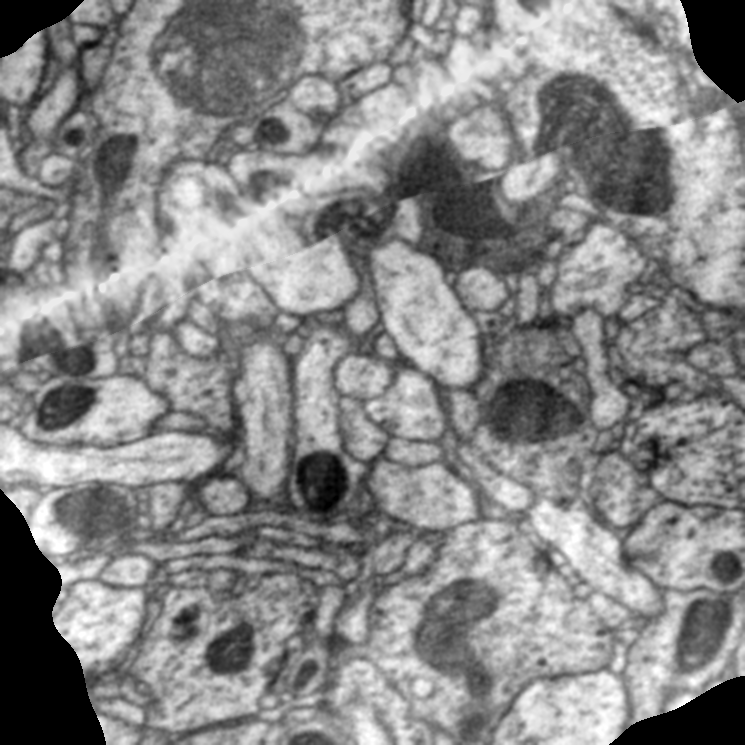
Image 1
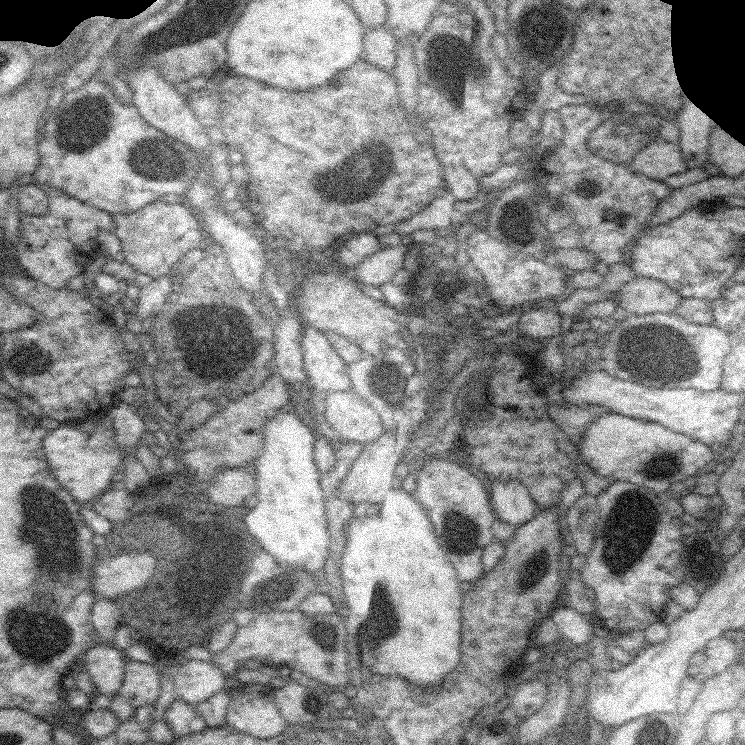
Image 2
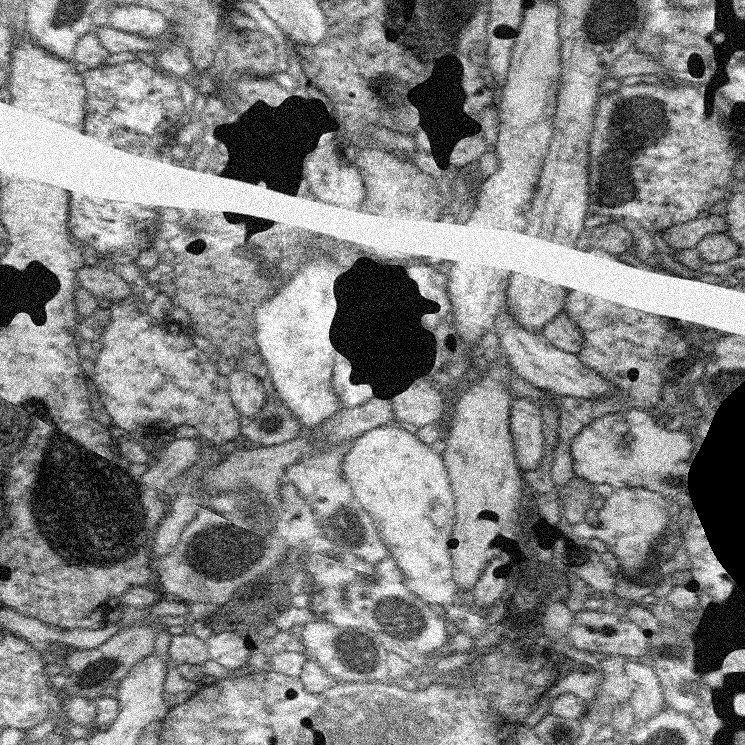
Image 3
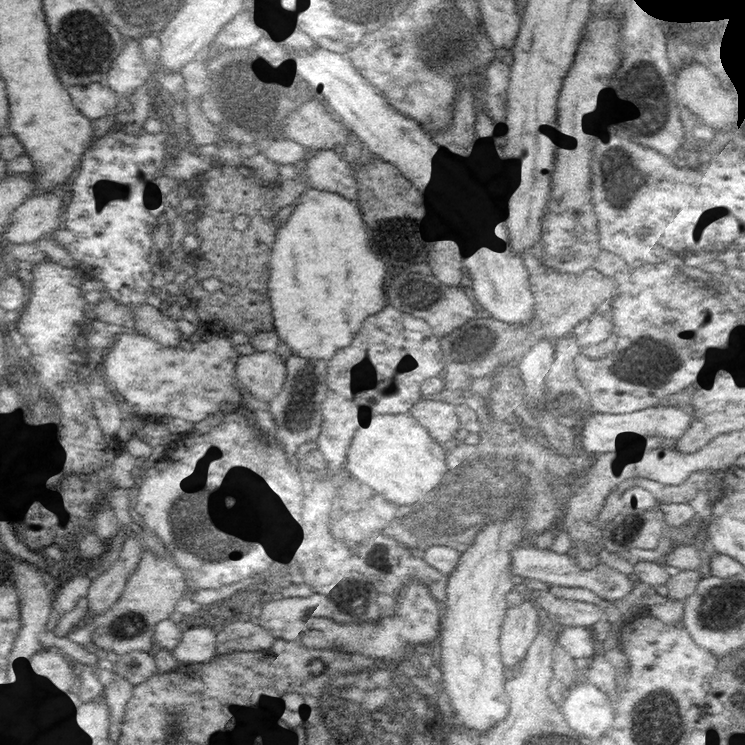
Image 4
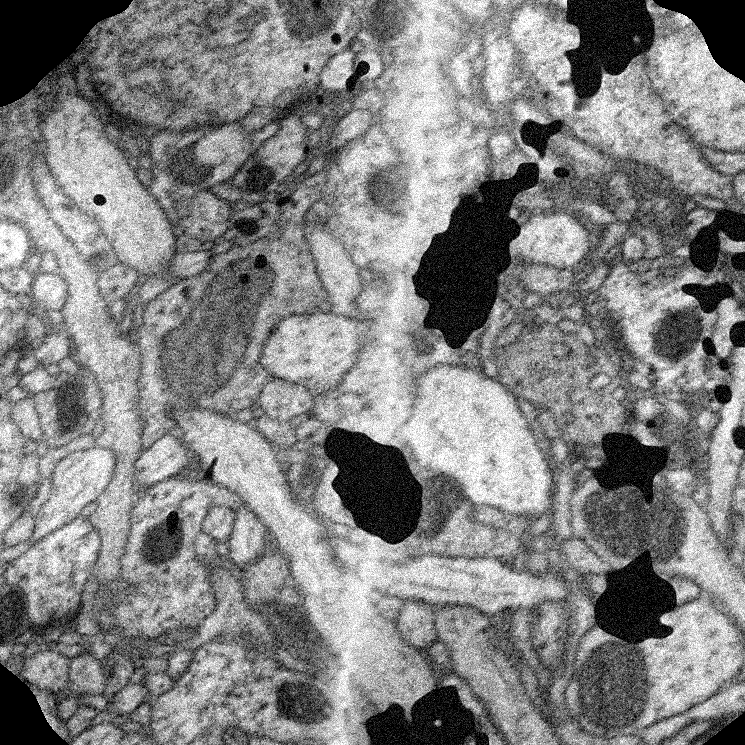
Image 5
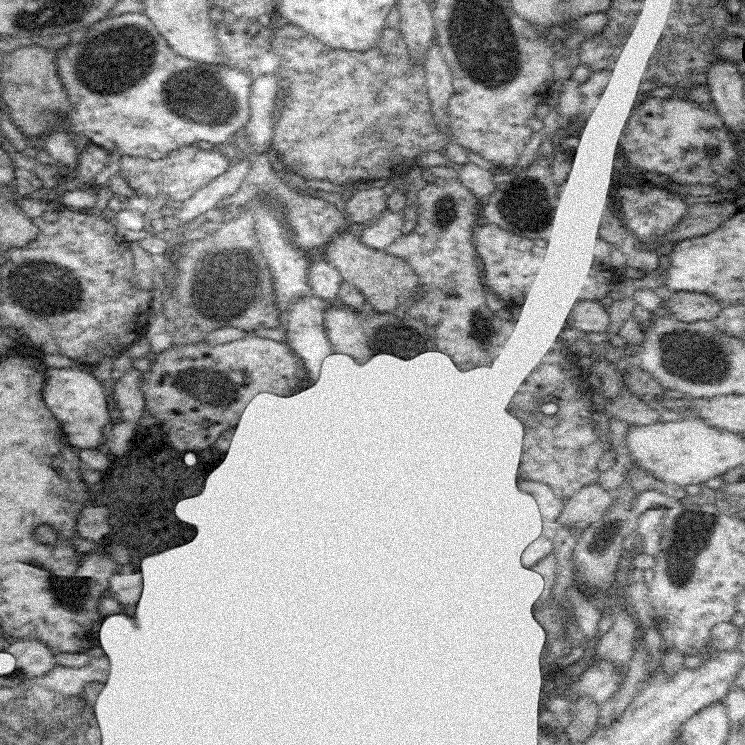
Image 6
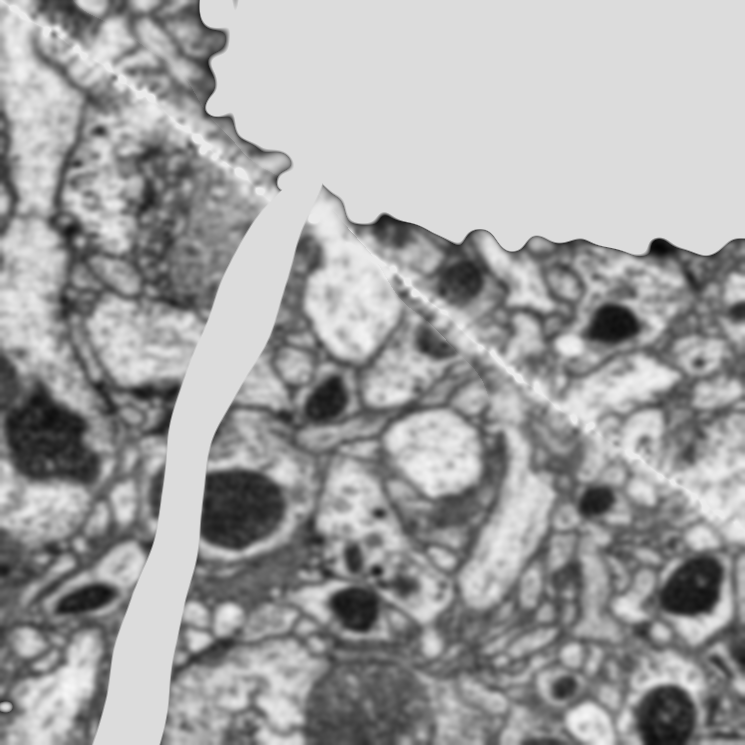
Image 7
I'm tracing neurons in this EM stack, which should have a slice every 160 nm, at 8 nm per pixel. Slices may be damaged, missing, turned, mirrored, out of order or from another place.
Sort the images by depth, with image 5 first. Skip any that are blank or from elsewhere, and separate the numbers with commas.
5, 4, 7, 3, 1, 2, 6

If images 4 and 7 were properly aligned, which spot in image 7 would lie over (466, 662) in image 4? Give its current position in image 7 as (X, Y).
(466, 665)

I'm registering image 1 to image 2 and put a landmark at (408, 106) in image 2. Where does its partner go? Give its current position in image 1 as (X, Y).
(426, 695)

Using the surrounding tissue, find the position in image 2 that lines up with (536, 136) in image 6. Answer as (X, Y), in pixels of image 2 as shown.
(521, 150)

